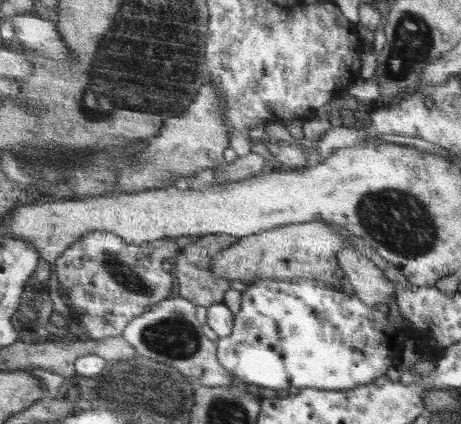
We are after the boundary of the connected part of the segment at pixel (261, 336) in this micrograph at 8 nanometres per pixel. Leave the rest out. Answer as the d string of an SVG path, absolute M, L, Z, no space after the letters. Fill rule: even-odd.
M311 278L301 279L268 279L248 283L248 288L242 292L241 308L235 315L233 320L233 329L228 336L219 337L217 344L217 359L228 372L237 376L240 380L247 384L255 384L266 388L319 388L324 390L342 390L356 388L362 384L372 383L374 379L380 376L390 376L390 368L394 368L394 352L390 352L390 344L388 336L391 332L396 332L394 327L387 323L388 314L378 311L377 308L371 307L365 303L361 297L348 294L342 294L342 290L336 292L332 287L328 288L326 283Z

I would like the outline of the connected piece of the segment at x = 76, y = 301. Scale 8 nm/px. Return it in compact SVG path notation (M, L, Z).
M94 231L82 235L56 259L53 272L59 284L69 290L73 310L71 318L86 328L84 337L102 340L121 336L133 318L150 310L156 302L168 298L172 276L162 270L162 262L166 258L173 261L180 252L180 240L171 237L137 245L110 231Z

